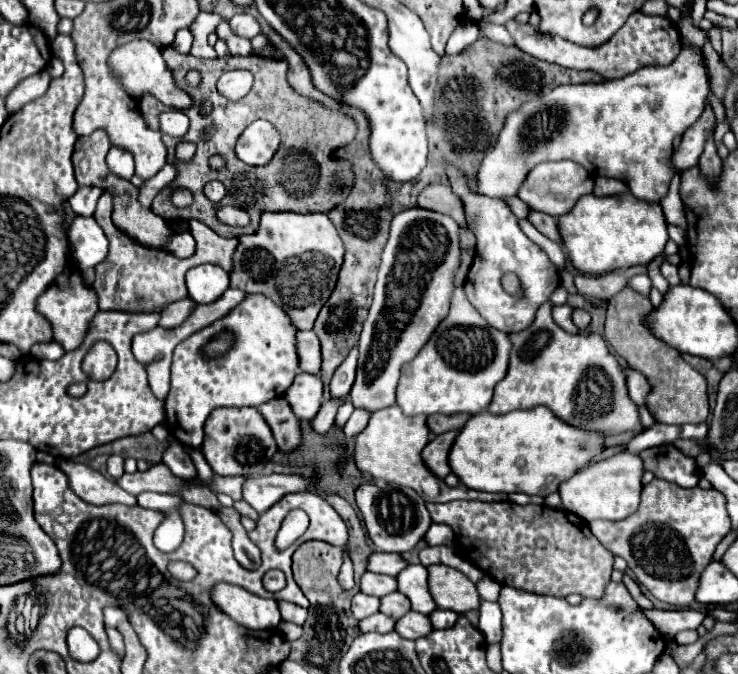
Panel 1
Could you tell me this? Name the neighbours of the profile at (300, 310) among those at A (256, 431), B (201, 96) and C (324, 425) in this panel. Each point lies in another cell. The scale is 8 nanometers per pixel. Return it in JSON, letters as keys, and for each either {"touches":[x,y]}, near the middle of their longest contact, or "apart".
{"A":"apart","B":{"touches":[280,211]},"C":"apart"}

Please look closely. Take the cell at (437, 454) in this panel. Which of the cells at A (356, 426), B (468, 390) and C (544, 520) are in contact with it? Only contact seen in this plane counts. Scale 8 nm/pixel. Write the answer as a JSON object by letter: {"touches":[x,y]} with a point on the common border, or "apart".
{"A":"apart","B":"apart","C":"apart"}

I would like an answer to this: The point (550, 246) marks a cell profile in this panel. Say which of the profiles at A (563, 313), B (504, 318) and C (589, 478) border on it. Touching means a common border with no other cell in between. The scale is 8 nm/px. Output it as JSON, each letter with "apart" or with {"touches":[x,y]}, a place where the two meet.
{"A":"apart","B":{"touches":[537,245]},"C":"apart"}

